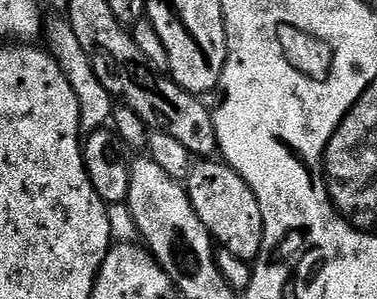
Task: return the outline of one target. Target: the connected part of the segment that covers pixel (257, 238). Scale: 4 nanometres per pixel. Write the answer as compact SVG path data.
M195 161L184 179L184 187L192 208L204 222L204 227L215 243L240 260L253 263L264 240L264 216L260 216L260 204L245 180L231 166L227 166L225 161L217 161Z

